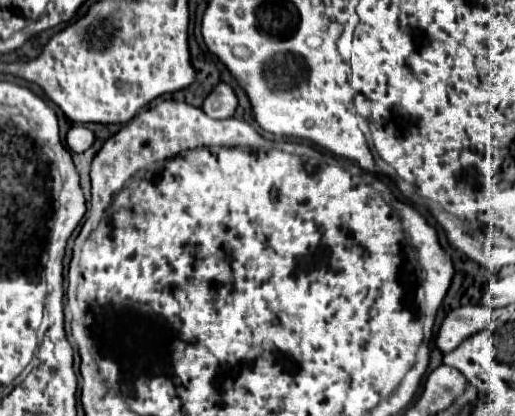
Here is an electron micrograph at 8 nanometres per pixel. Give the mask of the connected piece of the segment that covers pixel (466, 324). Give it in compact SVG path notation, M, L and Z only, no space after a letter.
M470 304L470 306L462 306L458 310L452 310L440 326L436 346L442 352L450 352L468 336L488 328L490 320L492 320L492 314L484 304L476 304L476 306Z

